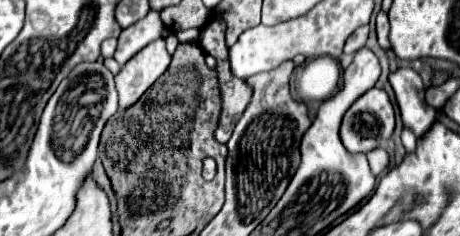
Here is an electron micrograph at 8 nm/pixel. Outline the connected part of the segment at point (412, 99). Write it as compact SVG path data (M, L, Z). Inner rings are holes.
M396 68L394 72L390 72L388 80L394 88L404 126L412 128L420 138L432 126L436 110L424 104L424 84L418 72L414 72L412 68Z

